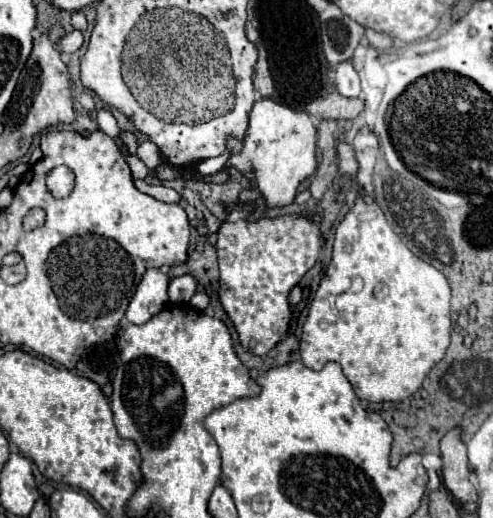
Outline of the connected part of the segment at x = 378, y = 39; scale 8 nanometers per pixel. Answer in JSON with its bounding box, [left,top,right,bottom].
[365,29,393,49]

